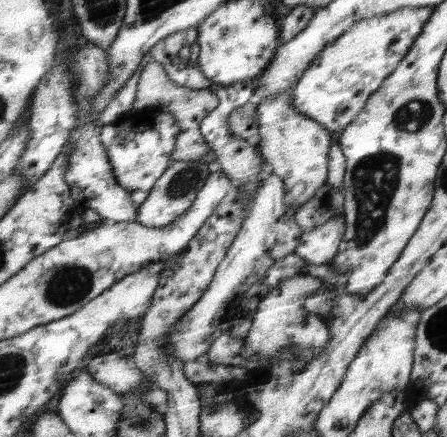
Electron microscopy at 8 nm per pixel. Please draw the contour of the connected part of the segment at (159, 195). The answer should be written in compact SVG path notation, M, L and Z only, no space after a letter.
M197 160L173 162L154 183L146 201L137 208L134 221L147 228L168 227L168 224L173 223L191 209L196 196L199 195L200 188L203 187L214 168L215 163L209 166L207 162L198 162Z

